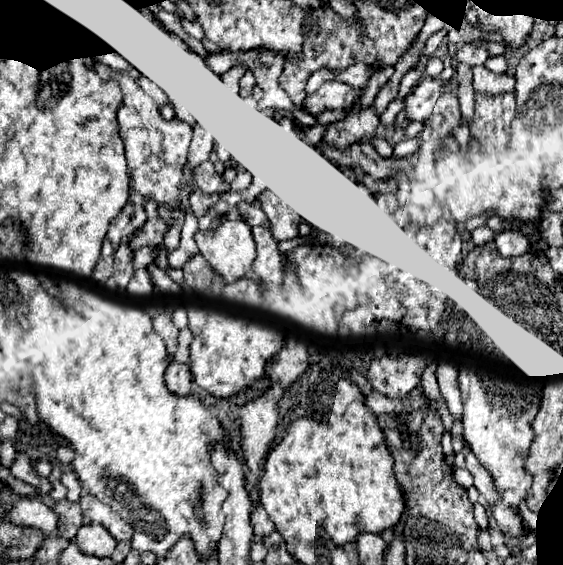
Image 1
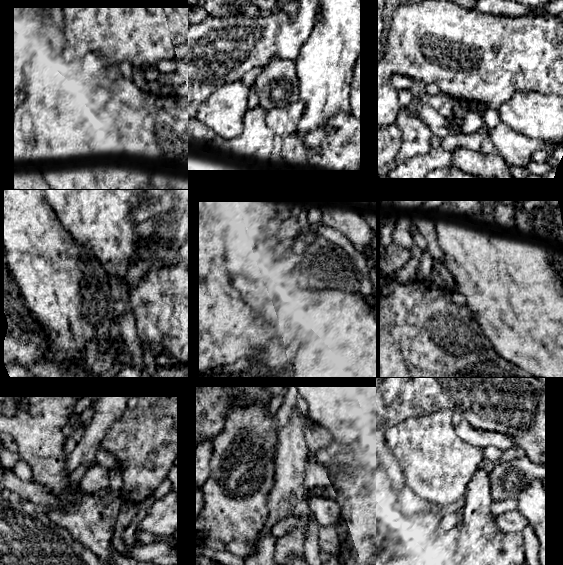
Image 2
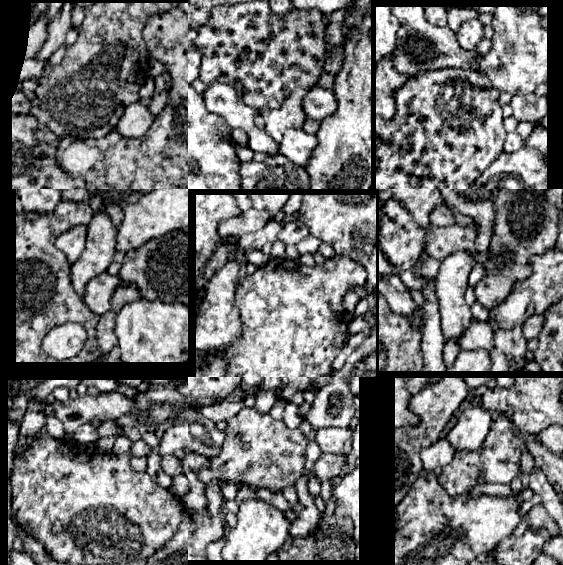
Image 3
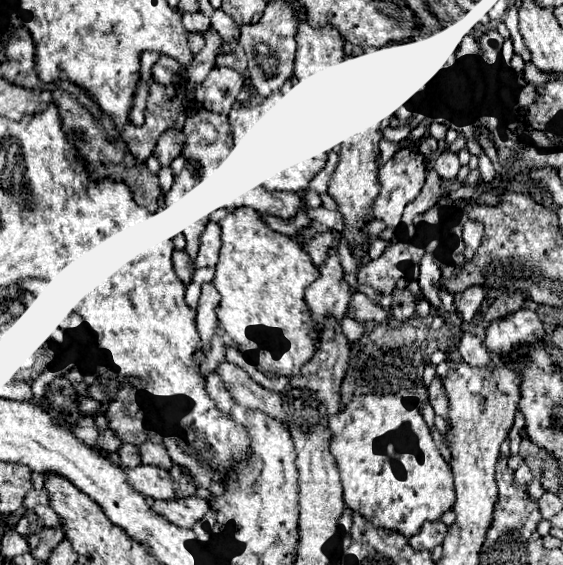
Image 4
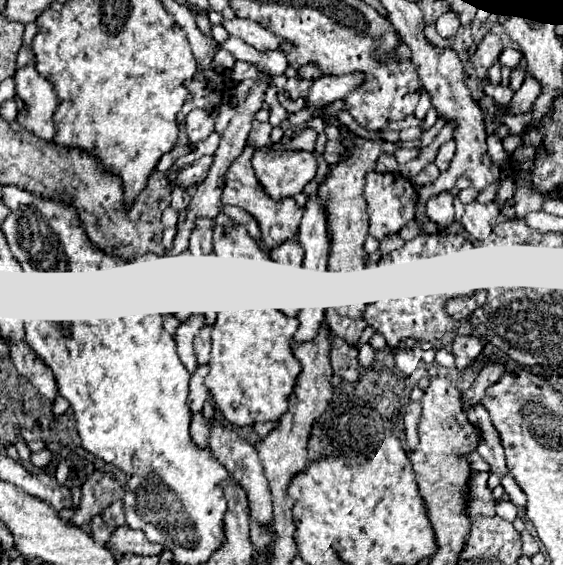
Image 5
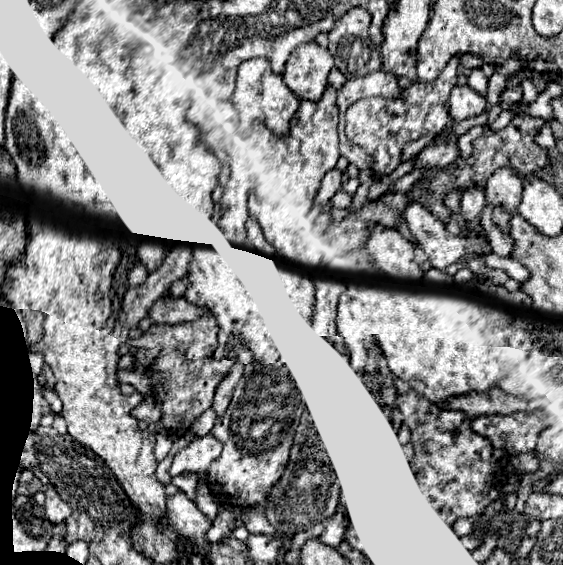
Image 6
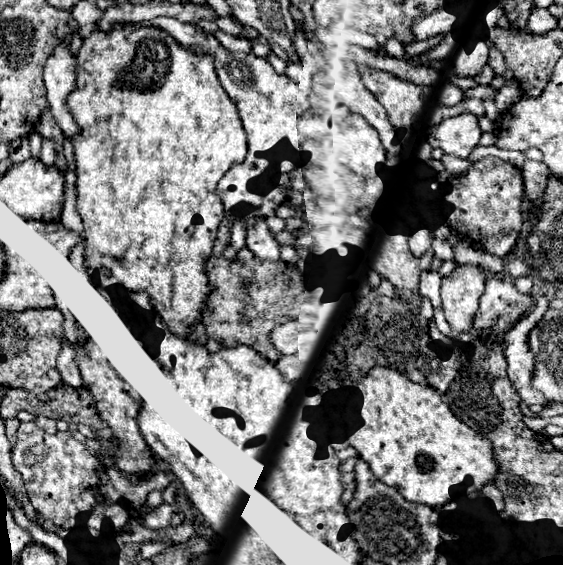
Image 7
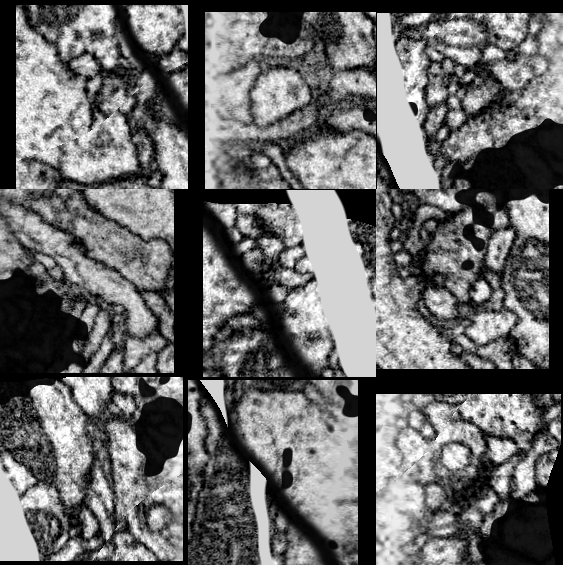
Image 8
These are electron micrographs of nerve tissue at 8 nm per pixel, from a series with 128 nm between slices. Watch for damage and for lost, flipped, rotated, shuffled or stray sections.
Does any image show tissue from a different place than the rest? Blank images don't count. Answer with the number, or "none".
3

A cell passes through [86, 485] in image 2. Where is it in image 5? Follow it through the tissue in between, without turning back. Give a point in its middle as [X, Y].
[123, 540]

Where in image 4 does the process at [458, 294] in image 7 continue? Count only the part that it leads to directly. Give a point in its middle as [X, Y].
[482, 406]

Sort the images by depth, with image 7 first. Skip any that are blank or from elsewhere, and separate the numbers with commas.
7, 1, 5, 4, 8, 6, 2

